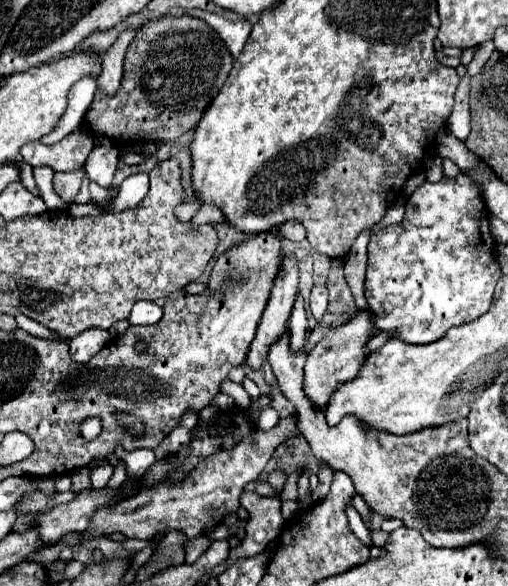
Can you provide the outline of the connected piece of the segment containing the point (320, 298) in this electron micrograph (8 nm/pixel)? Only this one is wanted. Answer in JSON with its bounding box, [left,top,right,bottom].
[311,285,327,323]

